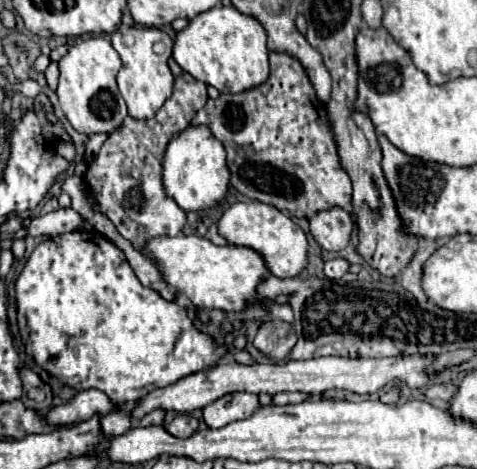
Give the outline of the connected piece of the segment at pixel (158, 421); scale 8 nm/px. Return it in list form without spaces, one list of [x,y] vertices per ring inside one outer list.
[[[156,409],[149,414],[145,415],[140,421],[141,427],[148,427],[151,425],[163,425],[165,417],[165,411],[162,409]]]

